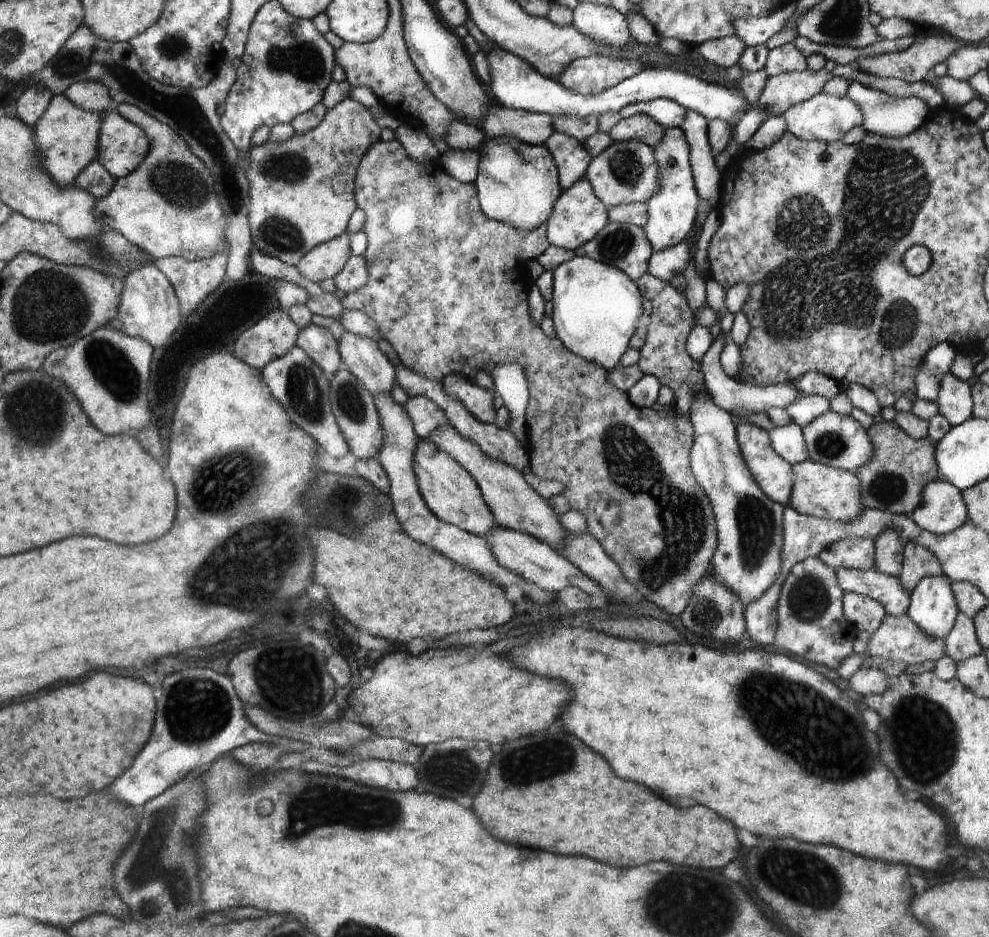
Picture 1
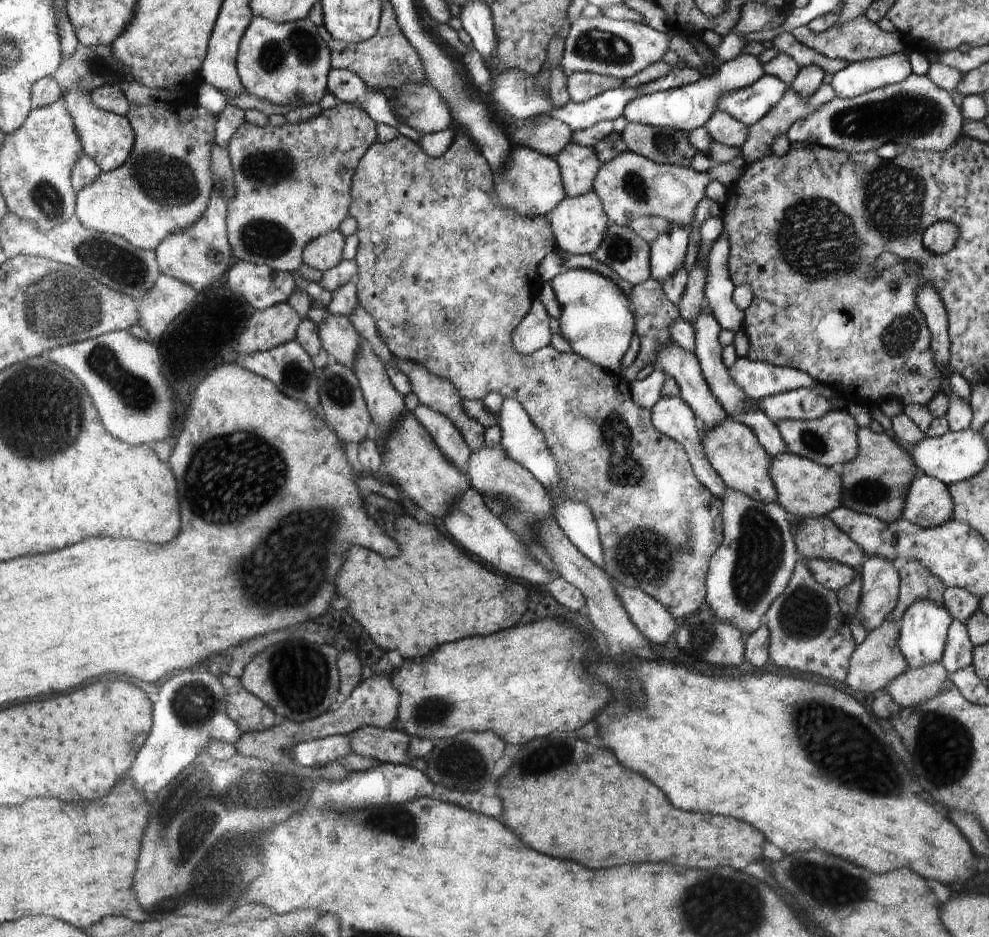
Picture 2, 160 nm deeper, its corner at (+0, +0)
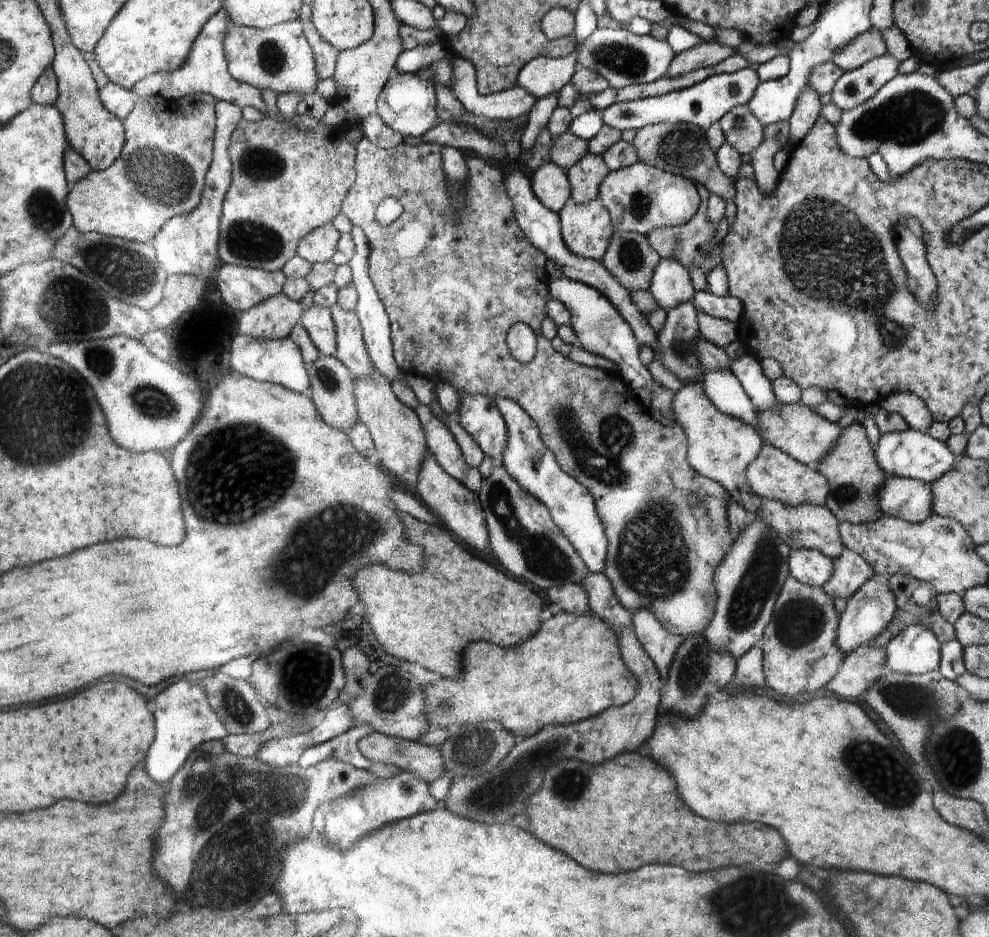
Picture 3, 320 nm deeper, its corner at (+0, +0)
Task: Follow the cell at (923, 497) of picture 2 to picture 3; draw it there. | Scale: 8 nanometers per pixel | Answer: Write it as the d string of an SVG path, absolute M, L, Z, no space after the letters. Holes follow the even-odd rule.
M886 476L878 494L882 514L911 523L926 520L932 504L932 483L908 477Z

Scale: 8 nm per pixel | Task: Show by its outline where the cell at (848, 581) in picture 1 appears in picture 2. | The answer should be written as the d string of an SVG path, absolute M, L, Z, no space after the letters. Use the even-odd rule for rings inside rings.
M806 559L808 568L812 570L812 576L834 591L840 591L856 578L856 568L832 561Z

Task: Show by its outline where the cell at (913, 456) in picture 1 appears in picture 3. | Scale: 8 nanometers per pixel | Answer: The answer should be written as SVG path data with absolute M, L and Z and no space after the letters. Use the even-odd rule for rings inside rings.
M852 423L844 428L844 432L840 434L840 440L835 442L817 470L824 474L824 478L828 478L828 484L831 487L830 496L824 506L835 514L840 523L848 521L864 524L874 522L883 515L882 510L878 508L878 494L886 482L887 475L876 464L874 445L868 440L861 424Z

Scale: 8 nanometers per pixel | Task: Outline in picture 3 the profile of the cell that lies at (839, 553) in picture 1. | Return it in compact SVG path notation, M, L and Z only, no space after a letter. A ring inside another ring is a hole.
M761 499L760 510L753 514L754 518L763 521L768 528L787 543L792 549L817 550L828 558L839 557L845 547L840 538L839 521L832 514L828 507L812 506L812 504L802 504L802 506L786 506L783 502L772 499Z

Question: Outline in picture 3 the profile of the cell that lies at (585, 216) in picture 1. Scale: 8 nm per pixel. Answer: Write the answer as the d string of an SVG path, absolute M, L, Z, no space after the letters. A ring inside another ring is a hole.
M600 198L587 204L571 199L558 212L558 217L564 243L570 251L584 258L602 261L614 237L614 224Z

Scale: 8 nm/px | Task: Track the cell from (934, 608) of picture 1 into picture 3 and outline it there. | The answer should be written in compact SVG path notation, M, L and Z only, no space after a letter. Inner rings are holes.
M907 626L885 646L885 671L922 674L939 670L941 644L930 629Z

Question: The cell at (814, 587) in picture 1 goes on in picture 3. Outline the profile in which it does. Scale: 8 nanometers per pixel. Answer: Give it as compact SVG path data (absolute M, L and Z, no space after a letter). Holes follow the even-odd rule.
M792 575L784 581L782 592L775 602L774 616L764 629L760 642L763 650L763 669L766 671L767 686L772 688L780 698L800 698L806 692L814 692L838 673L839 664L844 660L845 654L836 646L838 637L839 614L833 604L834 598L827 594L823 587L810 586L801 583Z

